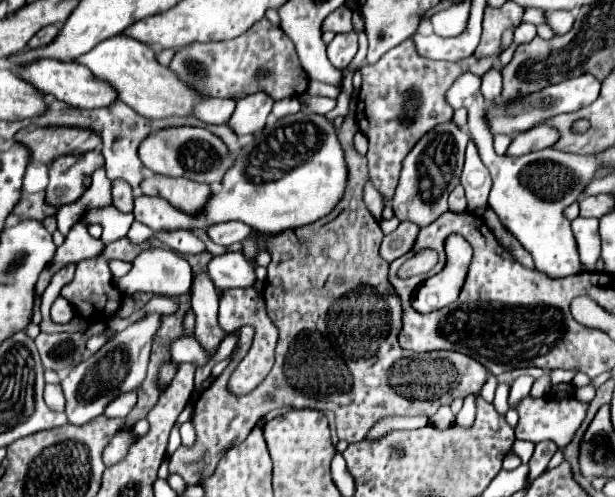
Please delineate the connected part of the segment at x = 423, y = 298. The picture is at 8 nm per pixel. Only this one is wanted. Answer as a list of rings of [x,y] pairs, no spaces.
[[[450,234],[444,244],[446,266],[436,276],[428,278],[415,292],[412,306],[418,312],[432,312],[452,304],[458,298],[468,264],[472,260],[472,246],[460,236]]]

